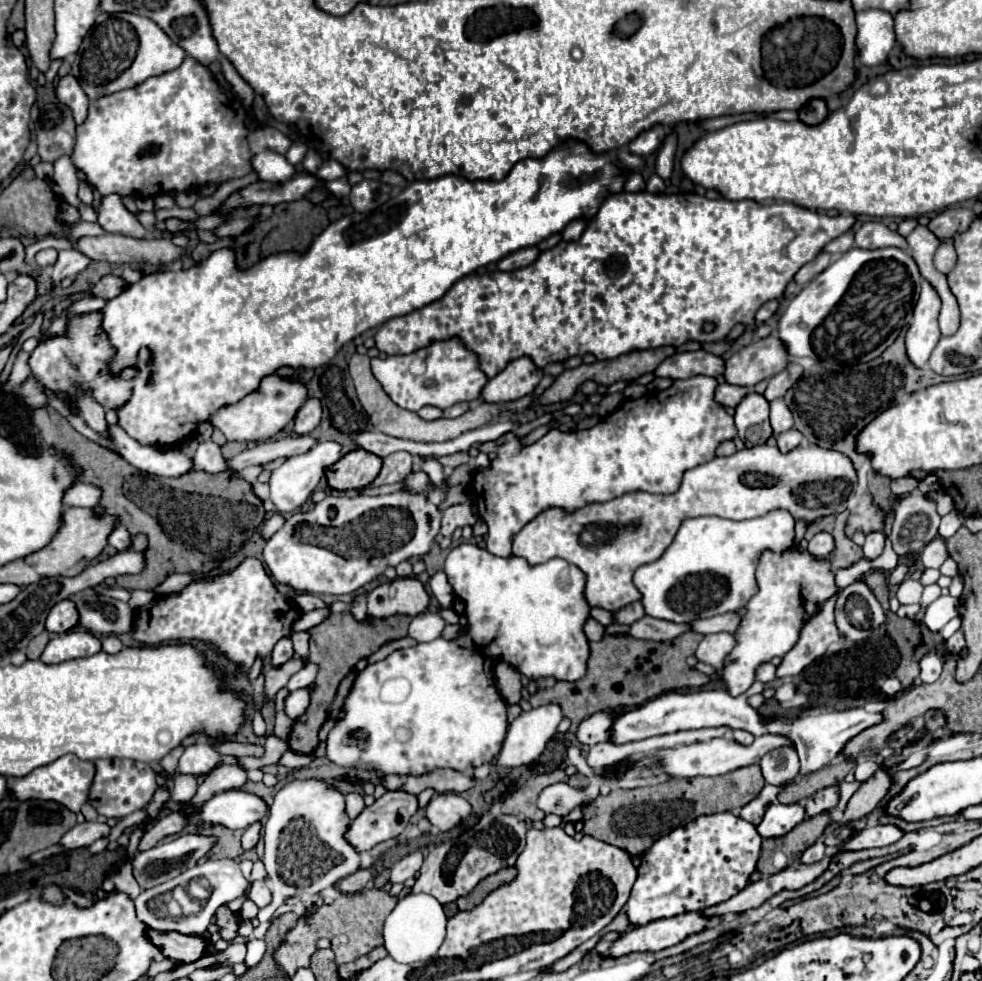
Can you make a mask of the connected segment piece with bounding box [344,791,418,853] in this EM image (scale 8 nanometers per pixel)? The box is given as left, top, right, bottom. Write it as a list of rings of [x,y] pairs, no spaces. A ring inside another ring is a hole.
[[[386,791],[380,799],[374,801],[374,805],[364,807],[362,813],[360,813],[356,819],[352,819],[352,823],[348,825],[344,837],[346,837],[346,841],[348,841],[358,853],[370,851],[374,845],[378,845],[378,843],[382,843],[382,841],[386,841],[386,839],[398,837],[398,835],[404,831],[404,827],[406,827],[406,823],[410,821],[410,817],[416,813],[416,809],[418,809],[416,795],[406,793],[406,791]]]

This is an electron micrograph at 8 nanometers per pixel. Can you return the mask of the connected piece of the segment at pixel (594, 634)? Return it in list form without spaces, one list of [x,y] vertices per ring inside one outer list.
[[[588,619],[588,621],[584,623],[584,635],[586,635],[588,641],[600,641],[602,635],[604,635],[604,627],[602,627],[598,621]]]

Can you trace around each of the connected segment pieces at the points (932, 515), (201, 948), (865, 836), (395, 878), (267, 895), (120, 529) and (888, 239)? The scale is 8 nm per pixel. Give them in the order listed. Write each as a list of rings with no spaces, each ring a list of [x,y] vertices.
[[[914,491],[906,495],[894,511],[896,519],[890,541],[900,557],[920,553],[938,535],[940,515],[936,511],[936,501],[928,499],[924,493]]]
[[[152,929],[150,937],[154,937],[154,941],[162,945],[162,949],[166,949],[166,957],[180,959],[182,963],[194,963],[202,959],[210,947],[210,941],[200,935],[182,935],[176,931],[162,933],[162,931]]]
[[[886,823],[886,825],[874,825],[874,827],[866,827],[860,833],[856,833],[854,837],[850,837],[850,841],[846,841],[844,845],[840,845],[838,849],[868,849],[868,847],[886,847],[896,843],[900,837],[904,835],[904,831],[898,825]]]
[[[414,851],[414,853],[406,855],[404,859],[396,861],[396,863],[392,865],[390,881],[392,881],[392,883],[404,883],[406,879],[414,877],[414,875],[420,871],[420,867],[422,867],[422,861],[424,861],[424,855],[422,855],[422,851]]]
[[[254,881],[250,887],[250,893],[248,893],[248,899],[254,901],[258,907],[266,907],[272,899],[272,893],[264,881]]]
[[[116,525],[108,543],[118,551],[128,551],[132,547],[132,535],[128,533],[128,529],[124,525]]]
[[[866,221],[858,225],[854,235],[854,245],[862,249],[880,249],[880,247],[898,247],[906,251],[906,239],[890,231],[880,221]]]

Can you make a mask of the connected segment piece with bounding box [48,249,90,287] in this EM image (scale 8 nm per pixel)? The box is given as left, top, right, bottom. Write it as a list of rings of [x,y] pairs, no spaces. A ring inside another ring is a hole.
[[[68,249],[68,251],[60,251],[58,261],[52,265],[50,269],[50,279],[48,279],[48,287],[58,287],[62,283],[62,279],[66,277],[76,277],[78,271],[88,267],[88,257],[78,253],[76,249]]]

